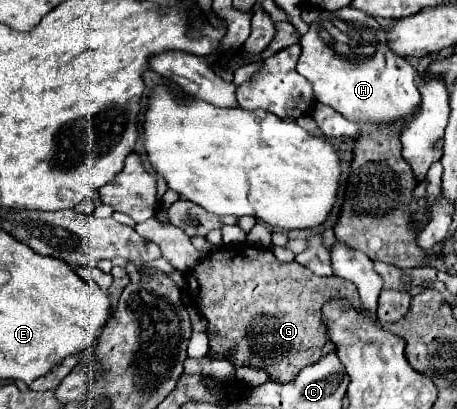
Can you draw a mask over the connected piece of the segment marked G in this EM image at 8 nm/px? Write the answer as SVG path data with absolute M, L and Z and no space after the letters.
M248 242L228 244L212 250L188 276L188 290L204 318L208 320L208 338L210 338L210 356L226 358L236 368L238 366L256 366L268 374L272 382L286 384L298 376L298 372L322 356L334 350L334 344L324 336L322 322L322 304L336 296L346 296L356 308L360 306L358 290L352 282L334 276L316 276L310 268L298 262L278 262L272 250L256 248Z

